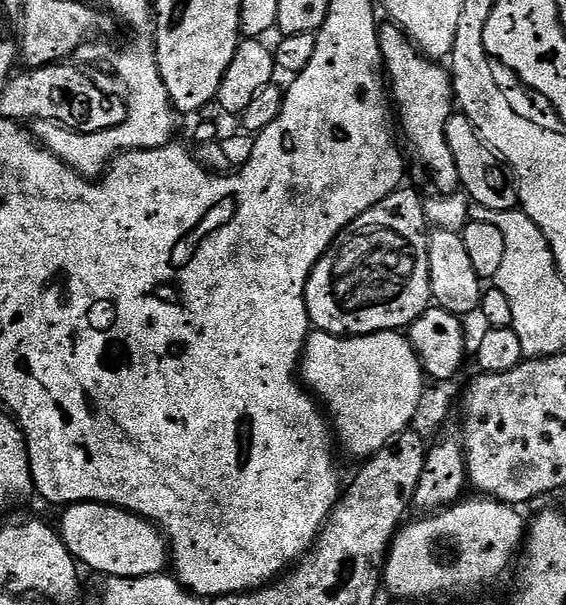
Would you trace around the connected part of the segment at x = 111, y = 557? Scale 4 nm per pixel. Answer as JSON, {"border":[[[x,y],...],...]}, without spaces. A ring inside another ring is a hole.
{"border":[[[73,502],[61,514],[62,519],[56,522],[58,535],[62,537],[62,543],[66,545],[70,555],[85,569],[87,566],[106,578],[143,578],[163,573],[167,569],[168,543],[162,531],[146,518],[120,510],[116,506],[107,506],[105,502]]]}

